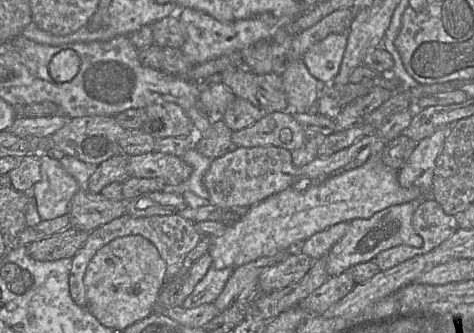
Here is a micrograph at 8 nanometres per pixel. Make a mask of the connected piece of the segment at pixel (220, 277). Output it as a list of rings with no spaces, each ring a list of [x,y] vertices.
[[[211,267],[198,282],[191,294],[185,299],[183,307],[194,308],[202,304],[213,303],[222,292],[231,270]]]

